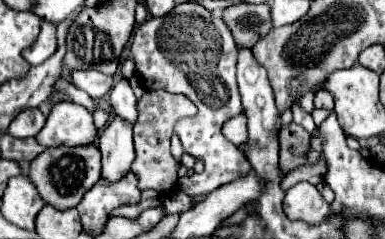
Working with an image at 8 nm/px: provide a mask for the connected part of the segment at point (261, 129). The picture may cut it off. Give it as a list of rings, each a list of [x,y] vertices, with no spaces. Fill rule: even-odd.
[[[239,49],[239,59],[237,59],[237,83],[239,83],[239,93],[243,99],[243,111],[249,119],[249,143],[251,143],[251,153],[249,153],[249,163],[255,167],[255,171],[261,171],[261,175],[271,177],[271,171],[275,171],[279,163],[279,143],[277,143],[277,129],[281,127],[281,119],[277,115],[275,99],[273,99],[273,89],[267,81],[267,73],[263,67],[255,65],[255,59],[249,49]]]

